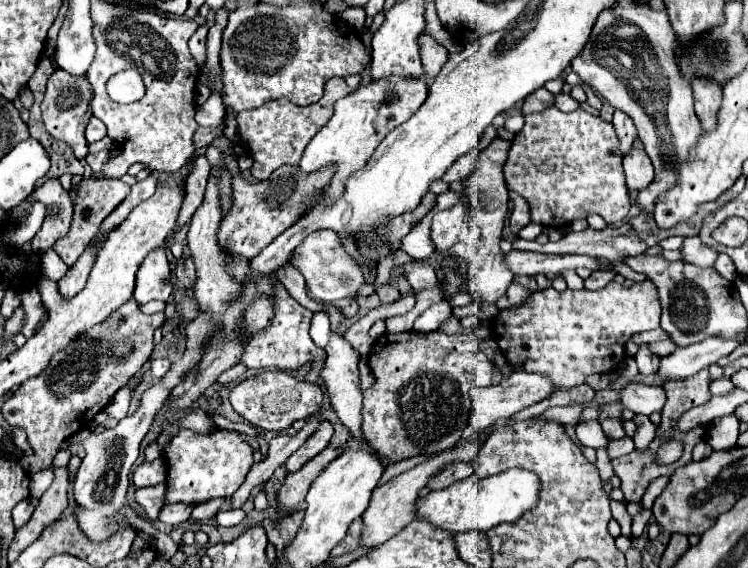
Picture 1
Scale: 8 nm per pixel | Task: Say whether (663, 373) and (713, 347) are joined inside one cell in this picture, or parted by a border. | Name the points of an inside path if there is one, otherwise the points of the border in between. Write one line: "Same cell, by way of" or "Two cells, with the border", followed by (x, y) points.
Same cell, by way of (678, 359)

